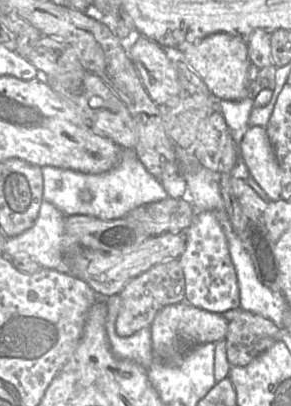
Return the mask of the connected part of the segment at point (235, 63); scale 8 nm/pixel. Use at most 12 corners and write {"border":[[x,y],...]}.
{"border":[[216,33],[179,53],[217,100],[249,96],[247,43]]}

